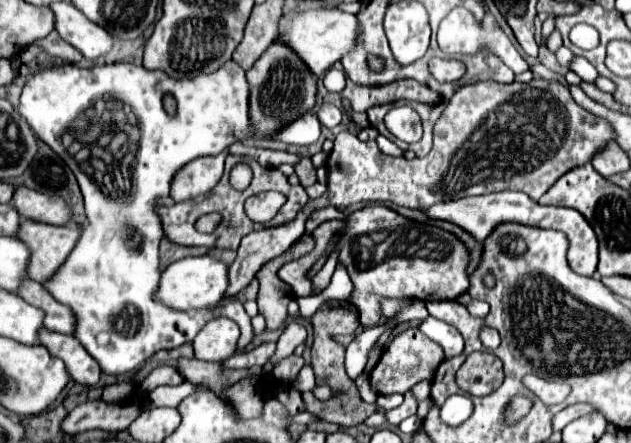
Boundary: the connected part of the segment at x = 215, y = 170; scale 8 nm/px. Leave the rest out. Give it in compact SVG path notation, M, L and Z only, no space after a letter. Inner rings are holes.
M224 151L220 155L200 157L184 165L184 169L180 169L180 173L176 173L176 177L172 179L170 197L174 201L186 201L202 193L208 193L212 185L216 185L222 177L226 155L228 153Z

